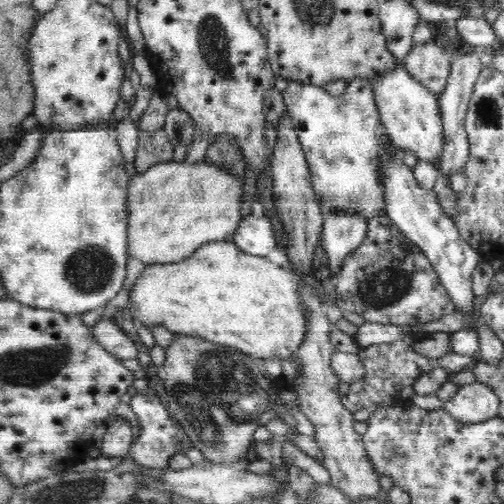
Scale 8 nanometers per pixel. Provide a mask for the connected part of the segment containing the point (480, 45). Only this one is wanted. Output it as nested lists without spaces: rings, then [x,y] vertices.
[[[462,18],[454,21],[455,31],[462,39],[464,47],[475,48],[482,51],[485,47],[498,42],[497,34],[488,20]]]

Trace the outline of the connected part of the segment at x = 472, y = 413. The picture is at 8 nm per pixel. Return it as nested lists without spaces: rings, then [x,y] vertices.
[[[475,381],[459,387],[450,399],[443,401],[443,409],[462,424],[476,424],[499,414],[500,399],[486,384]]]

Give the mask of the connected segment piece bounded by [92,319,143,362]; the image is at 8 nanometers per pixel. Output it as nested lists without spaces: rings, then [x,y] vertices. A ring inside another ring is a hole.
[[[102,319],[98,321],[92,328],[92,335],[96,337],[104,350],[118,357],[122,362],[143,356],[132,338],[114,320]]]

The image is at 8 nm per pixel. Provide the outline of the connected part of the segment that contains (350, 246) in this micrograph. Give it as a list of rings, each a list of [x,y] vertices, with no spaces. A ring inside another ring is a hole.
[[[326,215],[321,245],[326,250],[333,278],[339,274],[344,260],[362,244],[368,223],[352,219],[352,215]]]

